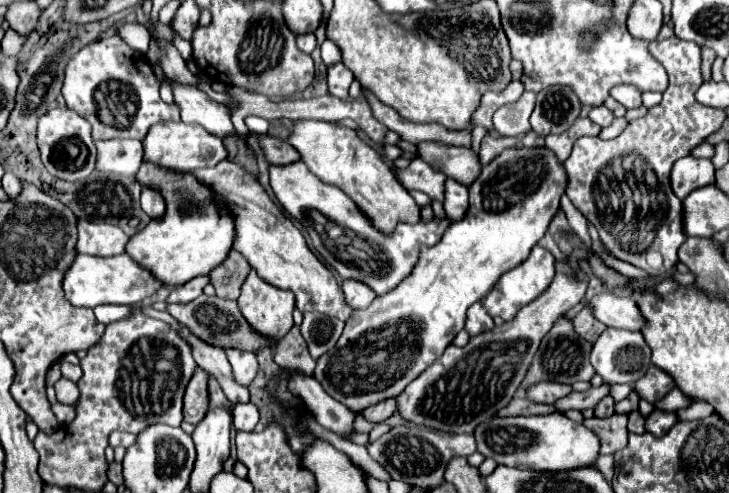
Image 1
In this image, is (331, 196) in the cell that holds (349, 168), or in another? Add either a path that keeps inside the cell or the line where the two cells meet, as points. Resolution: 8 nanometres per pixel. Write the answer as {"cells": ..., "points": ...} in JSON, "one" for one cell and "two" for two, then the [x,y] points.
{"cells":"two","points":[[300,161],[322,182],[337,186],[340,190],[343,190],[378,232],[391,236],[399,223],[408,224]]}

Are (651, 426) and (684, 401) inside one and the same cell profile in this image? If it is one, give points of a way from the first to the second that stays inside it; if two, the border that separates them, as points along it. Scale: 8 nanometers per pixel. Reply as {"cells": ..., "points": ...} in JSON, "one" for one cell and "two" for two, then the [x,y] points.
{"cells":"two","points":[[655,408],[667,409],[668,412],[677,413]]}

